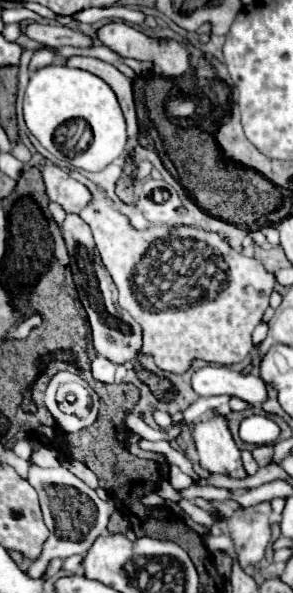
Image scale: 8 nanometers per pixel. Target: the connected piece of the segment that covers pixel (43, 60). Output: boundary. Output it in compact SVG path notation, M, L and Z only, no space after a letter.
M39 49L39 51L35 51L35 55L33 55L33 59L31 59L29 69L31 69L31 71L37 71L37 69L41 69L41 67L47 67L47 65L51 65L51 63L53 63L53 59L55 59L55 51Z

